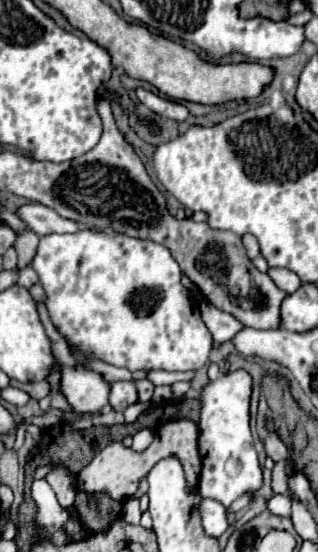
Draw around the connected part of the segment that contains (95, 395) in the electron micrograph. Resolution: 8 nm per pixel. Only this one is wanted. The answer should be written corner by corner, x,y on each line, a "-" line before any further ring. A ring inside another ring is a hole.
61,367
61,379
63,393
77,413
97,413
107,405
109,383
99,373

